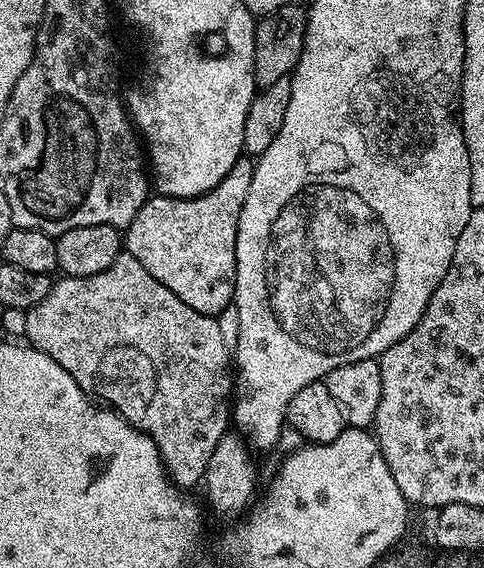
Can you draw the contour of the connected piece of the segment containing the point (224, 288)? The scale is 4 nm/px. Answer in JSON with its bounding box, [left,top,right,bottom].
[125,155,255,317]

